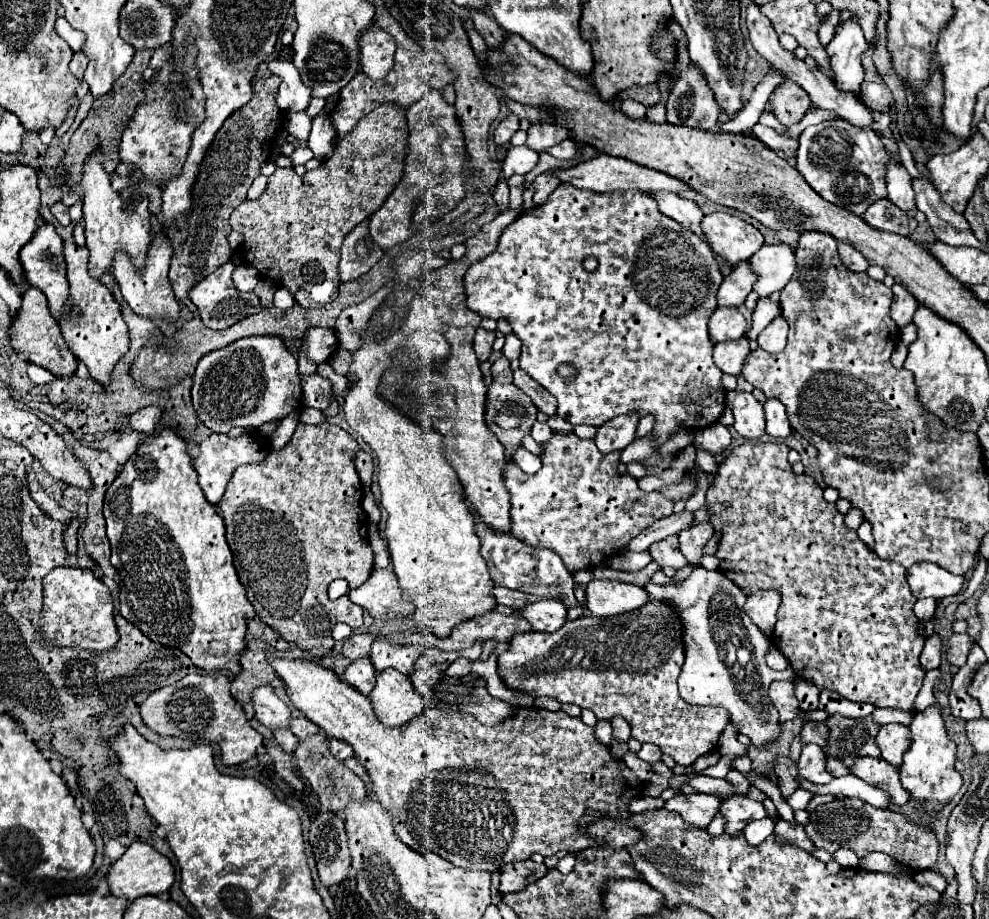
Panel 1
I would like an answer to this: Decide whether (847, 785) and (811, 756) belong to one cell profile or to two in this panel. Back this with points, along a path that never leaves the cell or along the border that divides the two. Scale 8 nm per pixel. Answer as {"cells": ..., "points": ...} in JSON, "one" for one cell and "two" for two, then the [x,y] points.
{"cells":"two","points":[[799,777],[812,782],[812,784],[819,785],[828,784],[833,778]]}

